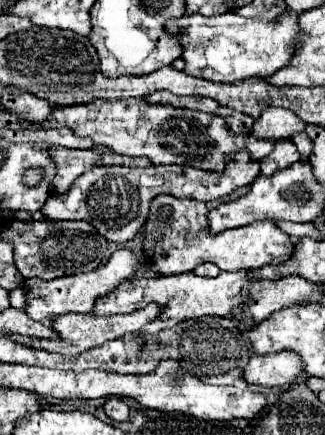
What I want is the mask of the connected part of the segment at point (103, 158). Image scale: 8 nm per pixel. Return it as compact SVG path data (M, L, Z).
M50 146L46 150L50 154L50 158L56 164L56 176L50 182L50 194L66 194L66 190L74 184L74 180L78 176L82 176L84 172L92 170L94 166L102 166L102 164L122 164L128 168L146 168L152 162L148 162L148 158L136 158L136 156L122 156L116 152L108 152L108 154L98 154L94 150L70 150L70 148L62 148L62 146Z

